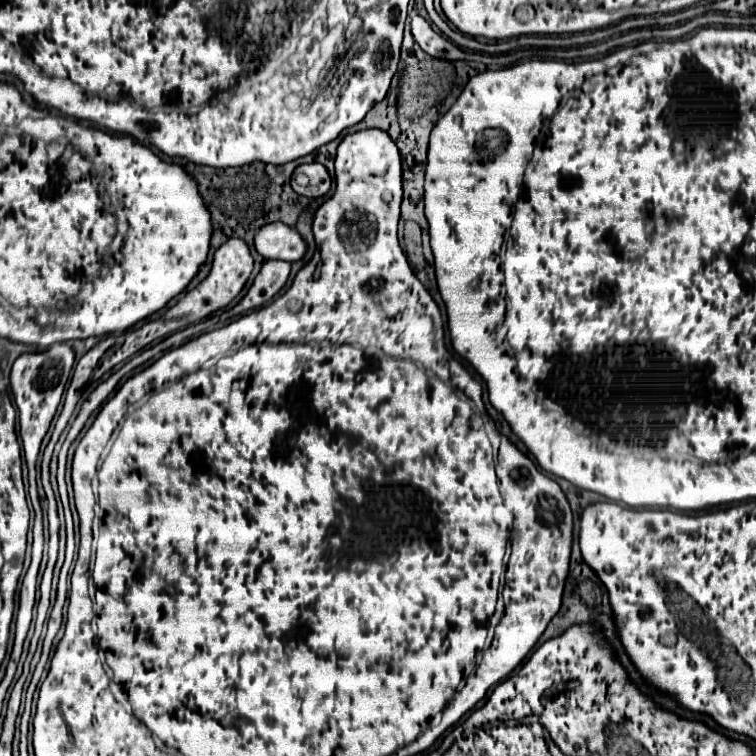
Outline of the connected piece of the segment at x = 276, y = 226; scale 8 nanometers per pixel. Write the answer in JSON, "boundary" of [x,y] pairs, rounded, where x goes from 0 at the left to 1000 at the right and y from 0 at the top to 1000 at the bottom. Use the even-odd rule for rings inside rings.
{"boundary":[[[358,294],[345,299],[340,304],[337,315],[337,328],[348,341],[366,341],[366,344],[380,344],[390,347],[401,341],[403,336],[403,320],[393,310],[390,302],[374,296],[374,294]]]}

